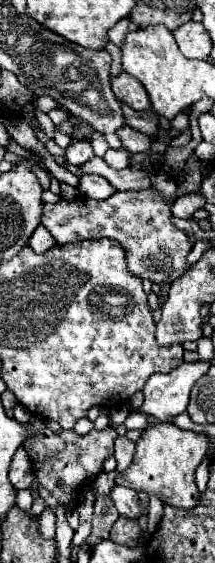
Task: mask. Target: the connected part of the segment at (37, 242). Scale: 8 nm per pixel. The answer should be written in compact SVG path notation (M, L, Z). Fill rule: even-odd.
M38 226L38 228L34 230L34 234L30 236L30 242L28 242L28 244L30 244L30 248L32 248L34 252L42 254L42 252L50 250L56 242L54 242L54 236L50 236L44 226Z

